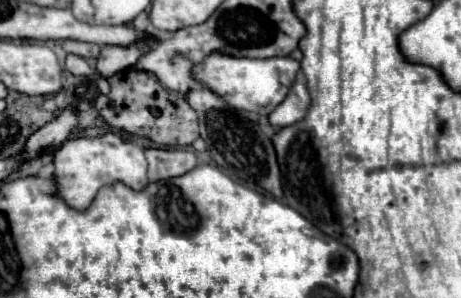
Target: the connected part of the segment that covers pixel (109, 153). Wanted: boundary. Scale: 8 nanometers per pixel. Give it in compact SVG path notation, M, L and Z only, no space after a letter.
M104 133L100 137L74 137L68 139L60 149L54 151L54 181L58 187L58 197L76 211L86 211L94 201L96 193L104 185L122 181L134 191L148 185L146 177L146 157L134 143L122 143L116 133Z

